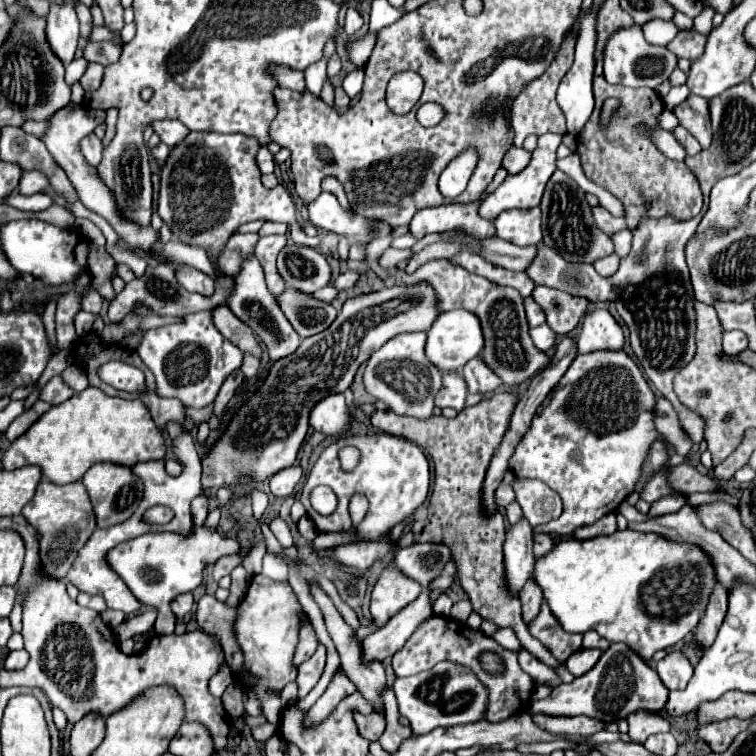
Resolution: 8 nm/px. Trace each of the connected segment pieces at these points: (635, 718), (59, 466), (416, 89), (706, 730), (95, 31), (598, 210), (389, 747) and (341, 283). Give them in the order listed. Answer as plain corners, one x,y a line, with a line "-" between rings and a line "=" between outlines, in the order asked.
644,710
630,714
626,720
630,724
630,732
628,732
630,742
634,742
634,744
644,744
648,736
670,730
670,726
664,718
660,718
656,714
650,714
650,712
644,712
=
86,388
84,392
74,394
70,400
52,406
46,414
42,414
22,436
18,436
2,456
2,468
14,470
26,464
34,464
42,470
42,478
54,484
70,484
82,480
86,470
96,462
110,462
120,466
134,466
142,460
160,460
166,454
164,436
160,428
154,424
152,416
148,416
148,408
138,400
122,400
110,398
100,388
=
400,72
392,76
388,84
388,108
394,114
408,114
412,106
420,100
422,78
416,72
=
728,718
728,720
720,720
720,722
712,722
712,724
706,724
698,730
700,738
704,738
712,752
724,752
732,740
744,730
748,728
752,720
736,720
736,718
=
93,26
89,41
91,42
98,42
98,41
112,41
116,45
122,46
120,39
110,31
108,28
106,29
105,26
=
594,206
594,208
592,208
592,214
594,214
594,220
596,220
596,224
600,226
600,230
606,232
608,236
612,236
612,234
616,234
616,232
620,232
620,230
626,228
624,218
614,218
614,216
612,216
606,208
602,208
602,206
=
386,688
384,690
382,702
384,702
384,708
386,708
386,730
380,736
380,744
382,744
382,748
386,752
392,754
410,736
410,728
408,726
402,726
398,722
400,712
398,712
398,704
396,704
396,698
394,698
392,688
=
346,270
338,278
334,278
334,286
338,290
346,290
346,288
352,288
358,282
358,278
360,278
358,270

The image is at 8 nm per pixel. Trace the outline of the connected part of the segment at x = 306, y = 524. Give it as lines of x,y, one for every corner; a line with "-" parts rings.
307,515
303,516
297,523
299,533
307,540
313,540
318,534
317,529
313,526
312,520

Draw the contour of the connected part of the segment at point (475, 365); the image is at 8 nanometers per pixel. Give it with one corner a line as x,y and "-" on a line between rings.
476,356
476,360
470,360
462,368
462,374
466,378
470,394
490,394
502,384
502,380
480,360
480,356

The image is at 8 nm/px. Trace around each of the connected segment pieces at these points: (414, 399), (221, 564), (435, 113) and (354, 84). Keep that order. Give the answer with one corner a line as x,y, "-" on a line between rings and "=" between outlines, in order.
408,332
394,336
366,362
364,386
368,394
386,402
390,410
400,412
402,416
432,416
434,396
440,384
442,372
438,372
438,368
432,368
432,364
428,364
428,358
424,356
424,332
=
224,556
214,564
214,580
220,580
224,576
228,576
236,566
242,564
240,556
=
422,104
418,108
418,122
422,126
436,126
444,116
444,110
438,108
438,104
=
356,68
354,72
350,72
350,74
344,78
342,88
346,90
346,94
348,94
350,98
356,98
356,96
360,94
360,90
362,90
362,80
364,80
364,70
360,70
360,68

